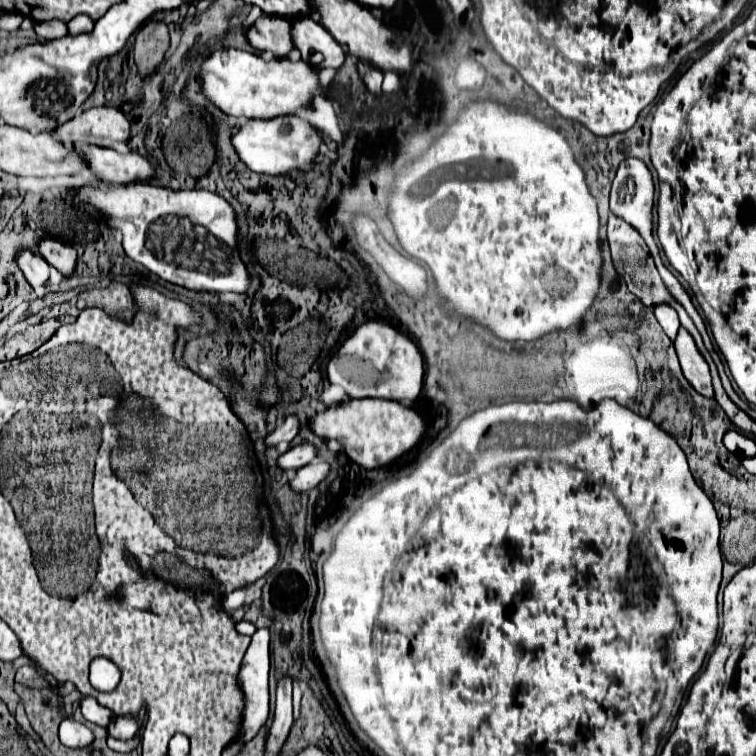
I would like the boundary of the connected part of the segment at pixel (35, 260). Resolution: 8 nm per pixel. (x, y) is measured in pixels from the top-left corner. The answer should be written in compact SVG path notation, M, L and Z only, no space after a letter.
M24 249L16 255L16 261L32 287L46 285L46 281L50 277L50 265L38 253L30 253Z

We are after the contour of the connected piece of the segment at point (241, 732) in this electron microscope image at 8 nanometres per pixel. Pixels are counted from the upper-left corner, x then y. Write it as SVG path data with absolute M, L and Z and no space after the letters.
M258 629L252 635L250 647L242 659L242 669L238 673L238 687L244 691L244 711L242 725L238 729L238 741L250 741L268 719L268 671L270 671L270 633L268 629Z

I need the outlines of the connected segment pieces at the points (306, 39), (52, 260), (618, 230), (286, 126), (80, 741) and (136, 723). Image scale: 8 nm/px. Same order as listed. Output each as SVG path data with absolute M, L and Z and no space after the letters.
M312 15L294 17L290 23L292 23L294 47L300 49L304 61L308 61L308 57L318 51L324 55L318 67L332 67L332 69L342 67L344 51L340 43L336 43L334 37L330 37L330 33L326 33L326 29Z
M50 237L42 239L40 247L38 247L38 253L52 267L56 267L62 273L62 277L70 277L76 271L76 259L78 259L76 249L72 249L70 245L60 243L58 239L50 239Z
M610 213L610 219L608 219L608 243L610 243L610 249L612 249L612 261L614 261L616 271L622 273L622 277L624 277L628 289L630 289L646 307L654 307L654 305L658 305L658 303L668 303L668 305L672 305L672 307L678 311L682 327L694 329L692 319L688 317L688 313L684 311L684 307L670 295L670 291L666 289L666 285L664 285L664 281L662 281L662 277L658 275L656 265L654 265L654 259L652 259L652 255L650 255L650 251L648 251L648 245L642 241L642 237L636 233L636 229L634 229L630 223L622 221L620 217L614 217L614 213Z
M274 117L274 119L258 119L258 121L248 121L238 127L236 133L232 133L232 147L240 161L254 173L264 173L264 175L284 175L292 171L294 167L302 165L312 165L318 157L318 149L322 145L322 139L318 131L294 117Z
M64 719L59 725L58 734L60 741L72 749L88 747L94 741L94 733L90 733L88 727L74 719Z
M114 717L112 723L108 725L108 733L116 739L128 739L136 735L140 725L142 725L140 717Z

